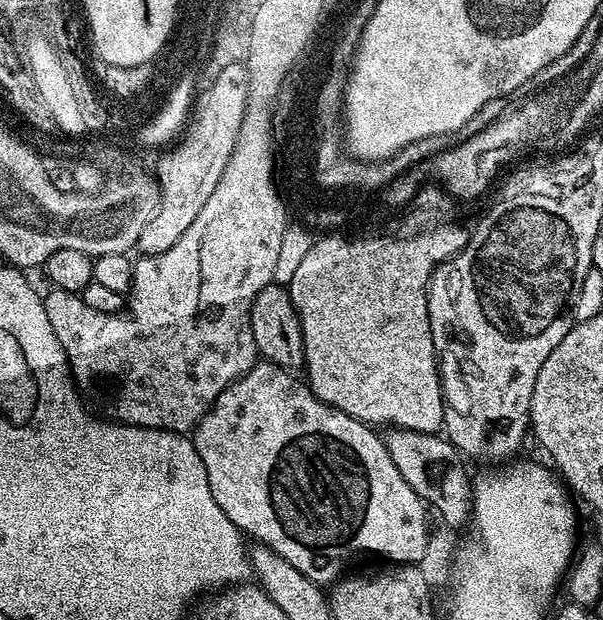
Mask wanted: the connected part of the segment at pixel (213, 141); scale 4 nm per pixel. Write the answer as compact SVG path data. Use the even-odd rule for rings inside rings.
M243 62L228 63L228 71L212 83L212 91L200 99L200 107L191 106L190 118L187 120L185 141L182 145L165 150L160 162L155 164L154 173L162 184L160 189L160 207L150 217L150 222L142 229L135 250L141 256L166 253L178 237L190 229L194 217L198 217L202 205L214 193L214 185L226 169L226 161L236 144L238 129L248 104L248 69Z

